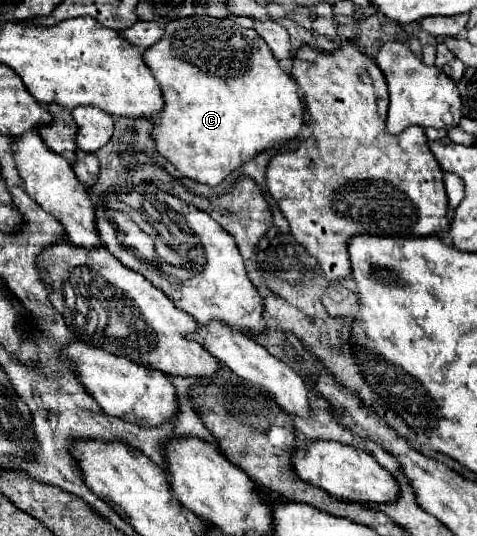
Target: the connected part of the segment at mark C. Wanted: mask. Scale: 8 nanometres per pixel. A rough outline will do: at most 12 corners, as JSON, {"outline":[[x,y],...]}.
{"outline":[[168,22],[144,62],[156,150],[218,186],[300,138],[298,84],[252,28]]}

